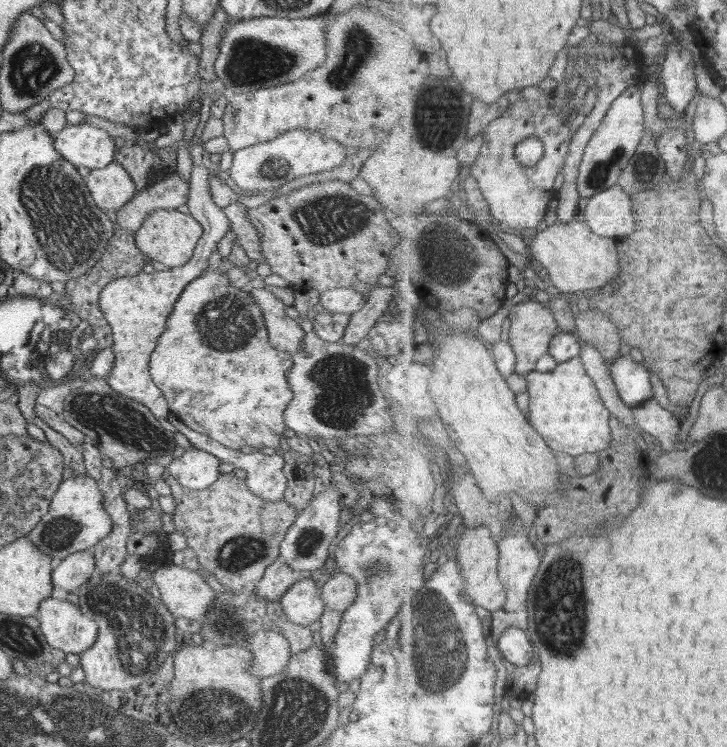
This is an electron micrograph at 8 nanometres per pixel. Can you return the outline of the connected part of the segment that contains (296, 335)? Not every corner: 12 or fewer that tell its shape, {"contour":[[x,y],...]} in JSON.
{"contour":[[248,288],[262,309],[269,343],[298,354],[304,338],[298,319],[266,288]]}

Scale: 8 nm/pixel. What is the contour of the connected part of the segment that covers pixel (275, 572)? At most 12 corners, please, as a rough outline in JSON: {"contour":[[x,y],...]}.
{"contour":[[278,557],[253,590],[279,601],[310,572],[294,570]]}

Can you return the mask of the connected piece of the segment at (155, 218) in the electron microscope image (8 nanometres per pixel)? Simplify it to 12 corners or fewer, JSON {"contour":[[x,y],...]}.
{"contour":[[178,209],[152,211],[135,244],[170,268],[186,264],[203,226]]}

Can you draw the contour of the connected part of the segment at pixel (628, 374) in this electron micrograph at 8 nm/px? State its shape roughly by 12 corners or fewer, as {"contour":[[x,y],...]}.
{"contour":[[620,355],[611,368],[631,407],[657,397],[651,369]]}

